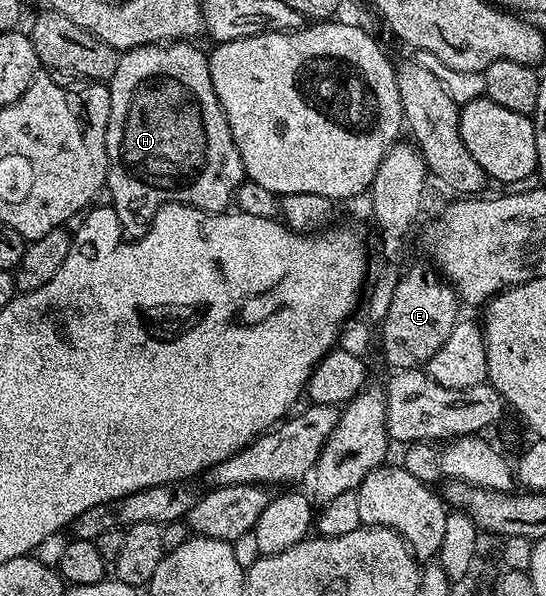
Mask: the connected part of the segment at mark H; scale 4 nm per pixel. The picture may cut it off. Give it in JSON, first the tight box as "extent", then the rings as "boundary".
{"extent":[106,42,245,238],"boundary":[[[164,42],[161,44],[146,44],[140,48],[126,49],[117,62],[117,70],[111,75],[109,87],[111,90],[111,109],[109,110],[109,126],[107,127],[107,182],[106,191],[111,191],[110,207],[114,208],[119,219],[120,229],[127,232],[128,237],[143,238],[151,229],[157,210],[167,204],[190,204],[203,212],[226,212],[232,207],[235,191],[243,185],[245,173],[241,154],[233,142],[233,134],[229,130],[229,122],[221,110],[221,102],[213,90],[213,78],[209,74],[209,56],[206,51],[194,48],[191,42]]]}

